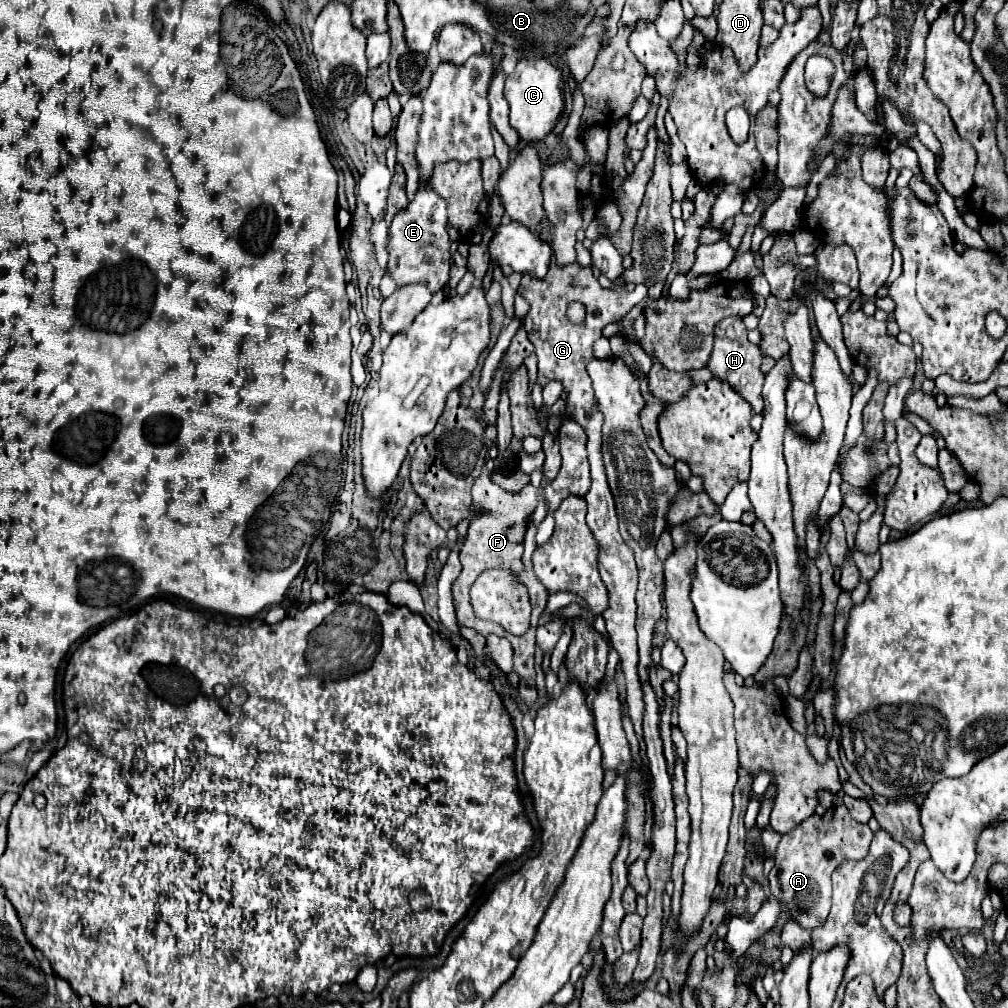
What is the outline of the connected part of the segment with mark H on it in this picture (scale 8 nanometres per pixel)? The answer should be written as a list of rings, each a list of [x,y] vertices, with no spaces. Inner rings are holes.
[[[727,317],[727,319],[719,321],[715,327],[715,347],[713,347],[713,355],[707,363],[707,369],[711,369],[717,379],[727,381],[745,401],[749,401],[753,407],[753,413],[761,413],[763,411],[761,389],[763,389],[765,377],[763,377],[759,365],[761,365],[763,357],[765,355],[761,353],[761,349],[757,345],[749,343],[743,321],[739,317]]]

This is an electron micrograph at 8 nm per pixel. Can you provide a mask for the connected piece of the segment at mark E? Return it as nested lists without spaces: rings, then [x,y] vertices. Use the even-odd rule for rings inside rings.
[[[419,189],[413,203],[399,211],[389,227],[389,275],[397,285],[425,283],[433,293],[443,291],[449,279],[449,253],[451,239],[447,235],[447,203],[439,195],[433,195],[429,189]]]

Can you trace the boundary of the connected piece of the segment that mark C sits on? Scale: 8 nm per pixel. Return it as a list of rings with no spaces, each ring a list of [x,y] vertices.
[[[543,57],[521,59],[515,71],[509,73],[505,79],[505,99],[511,107],[511,127],[517,129],[521,141],[537,143],[553,131],[563,113],[563,73],[559,67],[551,65],[551,61]]]

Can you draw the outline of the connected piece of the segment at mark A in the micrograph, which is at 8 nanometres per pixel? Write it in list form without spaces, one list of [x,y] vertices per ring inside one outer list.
[[[845,805],[831,807],[823,817],[811,815],[807,821],[785,833],[777,845],[775,865],[769,873],[771,895],[775,895],[803,929],[825,923],[831,909],[831,873],[843,861],[863,859],[869,851],[873,831],[849,817]]]

